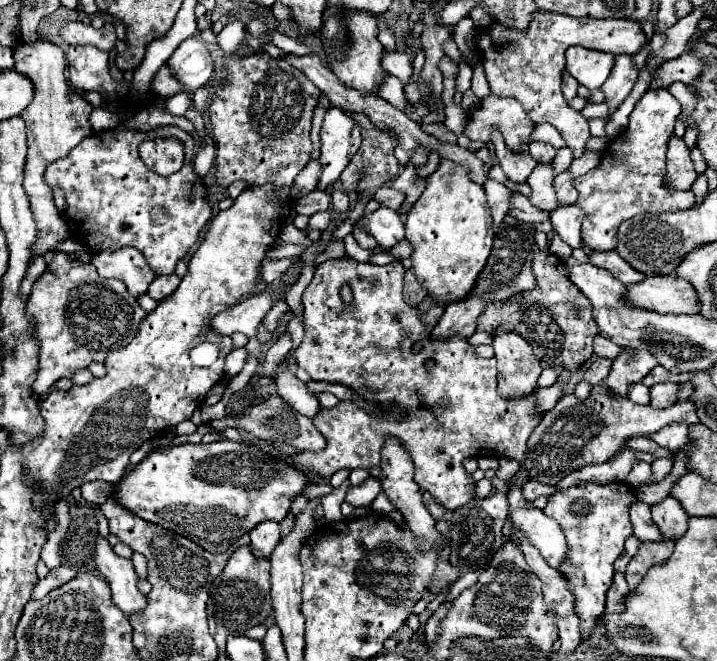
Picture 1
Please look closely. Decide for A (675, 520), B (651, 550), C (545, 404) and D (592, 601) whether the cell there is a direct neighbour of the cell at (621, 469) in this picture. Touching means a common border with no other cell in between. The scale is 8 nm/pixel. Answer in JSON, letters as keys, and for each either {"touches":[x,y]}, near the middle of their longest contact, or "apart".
{"A":"apart","B":"apart","C":"apart","D":{"touches":[592,482]}}

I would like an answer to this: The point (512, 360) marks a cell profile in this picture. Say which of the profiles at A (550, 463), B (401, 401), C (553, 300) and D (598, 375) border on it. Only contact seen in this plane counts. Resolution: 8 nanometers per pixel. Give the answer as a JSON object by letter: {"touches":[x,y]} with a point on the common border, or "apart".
{"A":"apart","B":{"touches":[497,389]},"C":{"touches":[525,340]},"D":"apart"}

